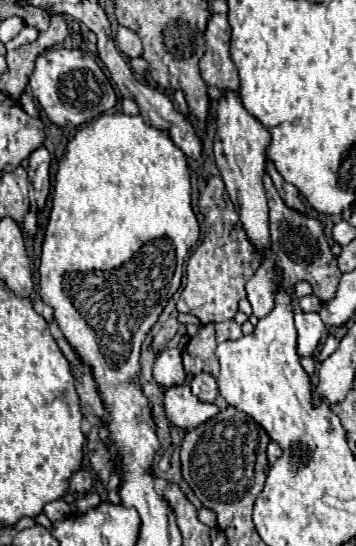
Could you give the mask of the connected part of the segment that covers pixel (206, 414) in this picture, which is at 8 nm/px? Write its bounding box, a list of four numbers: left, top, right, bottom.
[164,385,218,429]

